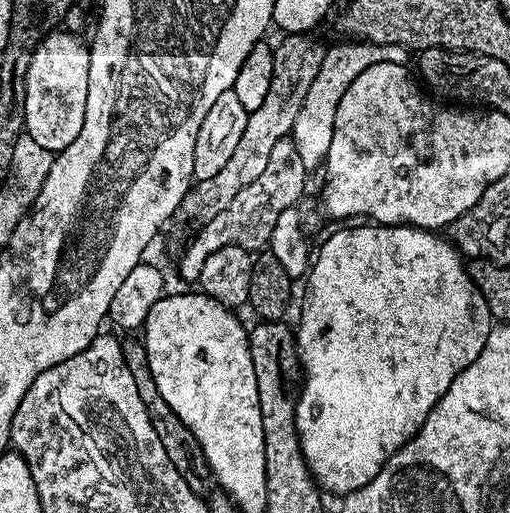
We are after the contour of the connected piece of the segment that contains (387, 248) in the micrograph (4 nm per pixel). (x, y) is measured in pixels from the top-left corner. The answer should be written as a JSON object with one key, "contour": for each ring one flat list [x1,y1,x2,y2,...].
{"contour":[[384,226,370,228,353,228,344,232,339,232,336,236,332,236,324,245,317,247,316,257,313,259,312,265,308,271,308,283,310,287,306,290,306,303,302,306,302,315,298,318,298,326,296,325,296,339,298,347,298,359,301,362,301,373,304,375,304,381,300,386,300,393,297,395,296,402,296,432,300,440,300,448,304,460,310,469,310,475,313,476,315,482,323,491,338,494,337,496,345,496,351,494,353,490,364,488,364,484,368,484,376,476,376,472,380,472,380,468,391,458,397,450,399,450,408,439,413,438,417,434,420,427,424,424,424,420,430,415,436,403,442,399,442,393,452,384,452,380,456,380,456,376,460,376,460,372,464,372,464,368,468,368,468,364,472,364,472,360,476,360,476,356,480,356,480,352,484,348,484,344,488,340,492,329,492,319,490,309,484,300,482,293,478,291,478,285,470,278,470,273,466,270,466,262,457,246,445,237,441,238,441,233,433,230,421,230,419,226]]}

